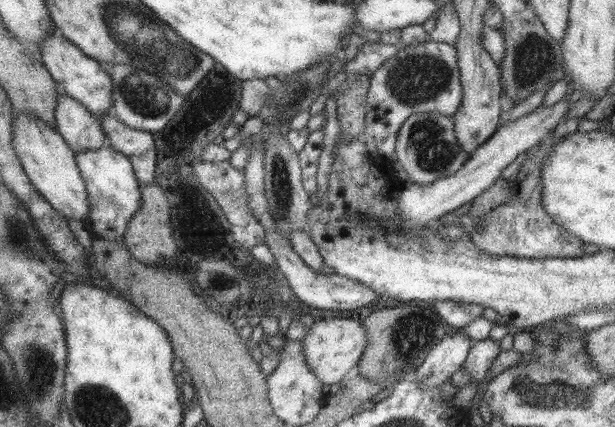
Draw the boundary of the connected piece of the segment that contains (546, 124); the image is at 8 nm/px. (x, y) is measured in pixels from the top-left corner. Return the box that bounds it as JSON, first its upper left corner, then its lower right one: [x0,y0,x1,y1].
[397,99,571,225]

